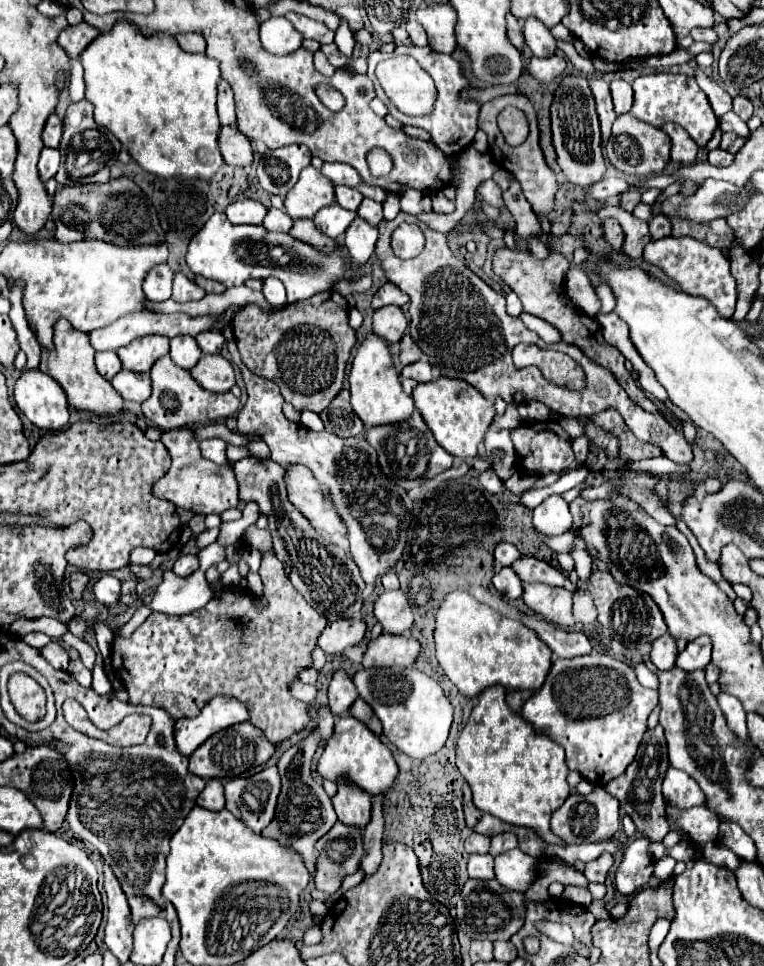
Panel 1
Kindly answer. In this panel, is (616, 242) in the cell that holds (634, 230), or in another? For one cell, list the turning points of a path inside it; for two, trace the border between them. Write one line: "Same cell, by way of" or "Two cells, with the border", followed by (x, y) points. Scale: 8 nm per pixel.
Two cells, with the border (602, 221), (605, 220), (605, 218), (616, 218), (620, 222), (620, 225), (622, 226), (625, 235), (624, 246), (622, 248)

